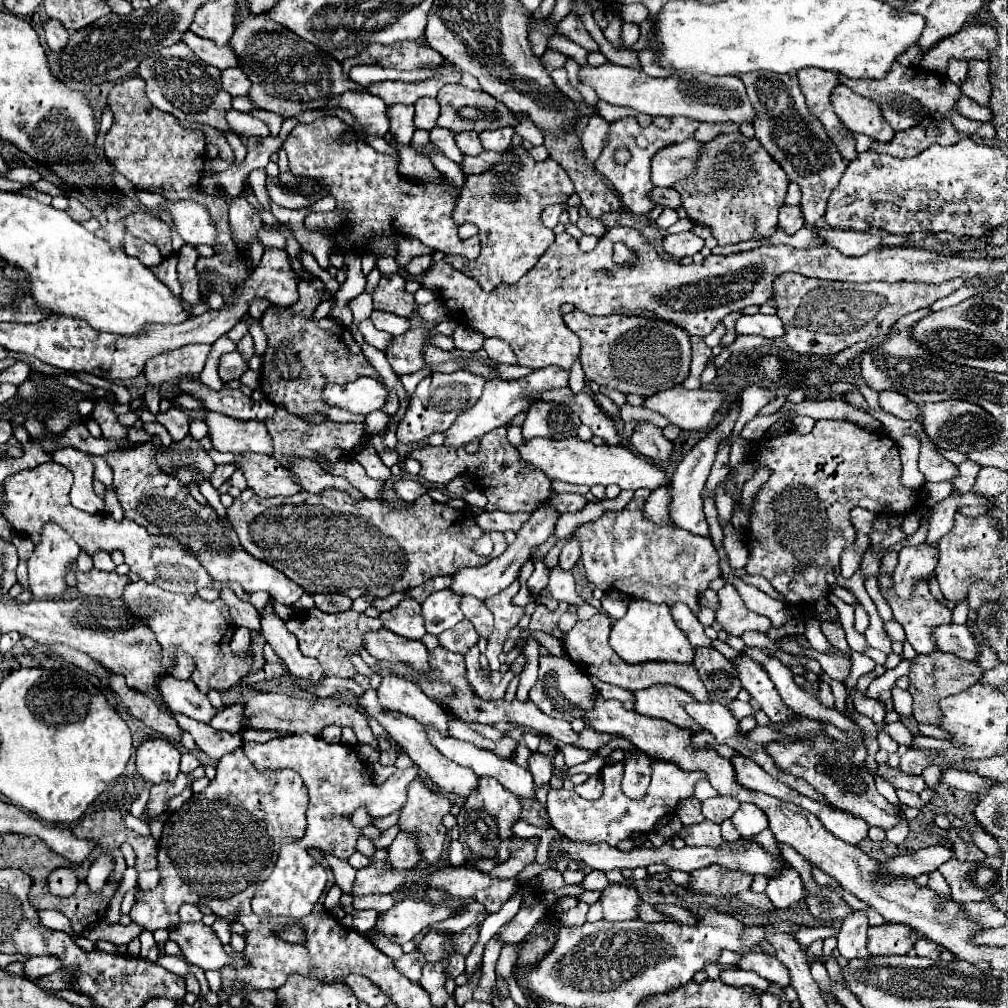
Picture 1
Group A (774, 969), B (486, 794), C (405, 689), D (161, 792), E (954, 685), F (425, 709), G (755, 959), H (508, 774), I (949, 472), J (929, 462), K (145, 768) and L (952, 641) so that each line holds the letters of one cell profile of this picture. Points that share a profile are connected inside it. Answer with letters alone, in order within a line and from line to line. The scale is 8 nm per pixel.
A G
B
C F
D
E
H
I J
K
L

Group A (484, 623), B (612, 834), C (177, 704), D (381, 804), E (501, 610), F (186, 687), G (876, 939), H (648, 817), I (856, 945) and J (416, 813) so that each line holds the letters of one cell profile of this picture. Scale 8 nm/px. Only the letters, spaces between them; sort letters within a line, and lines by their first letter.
A
B H
C F
D
E
G
I
J

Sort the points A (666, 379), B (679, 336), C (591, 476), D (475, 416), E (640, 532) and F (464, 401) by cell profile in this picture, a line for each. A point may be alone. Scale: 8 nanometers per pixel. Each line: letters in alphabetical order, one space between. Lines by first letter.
A B
C
D
E
F

